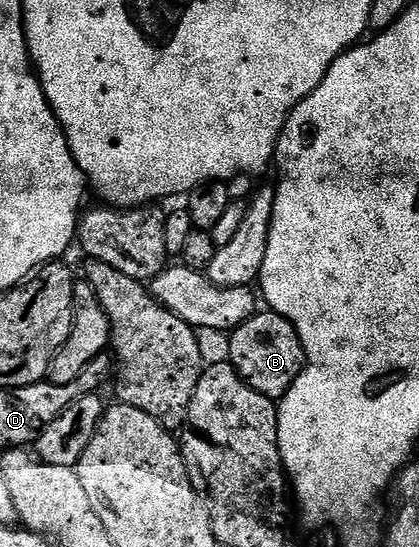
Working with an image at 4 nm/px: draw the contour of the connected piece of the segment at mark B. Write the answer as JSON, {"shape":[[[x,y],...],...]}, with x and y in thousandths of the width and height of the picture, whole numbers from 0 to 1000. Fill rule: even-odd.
{"shape":[[[616,569],[589,590],[544,611],[544,658],[566,673],[566,682],[618,722],[637,722],[654,737],[695,715],[704,693],[714,693],[728,673],[728,644],[723,627],[704,605],[704,598],[685,583],[675,583],[649,569]]]}

